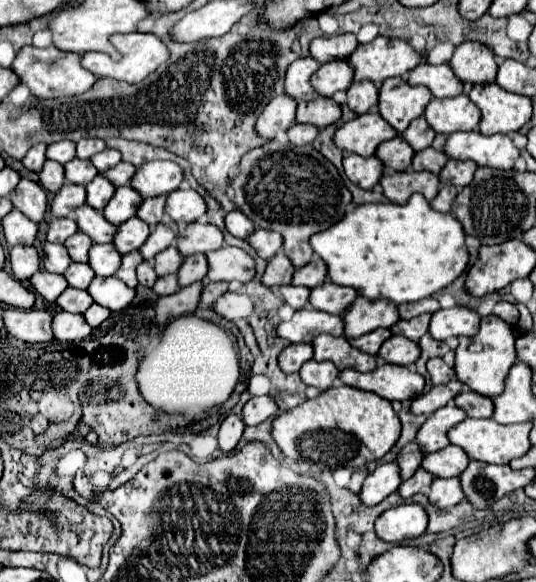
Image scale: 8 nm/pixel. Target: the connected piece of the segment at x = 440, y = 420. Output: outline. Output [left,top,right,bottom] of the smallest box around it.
[417,401,467,453]

